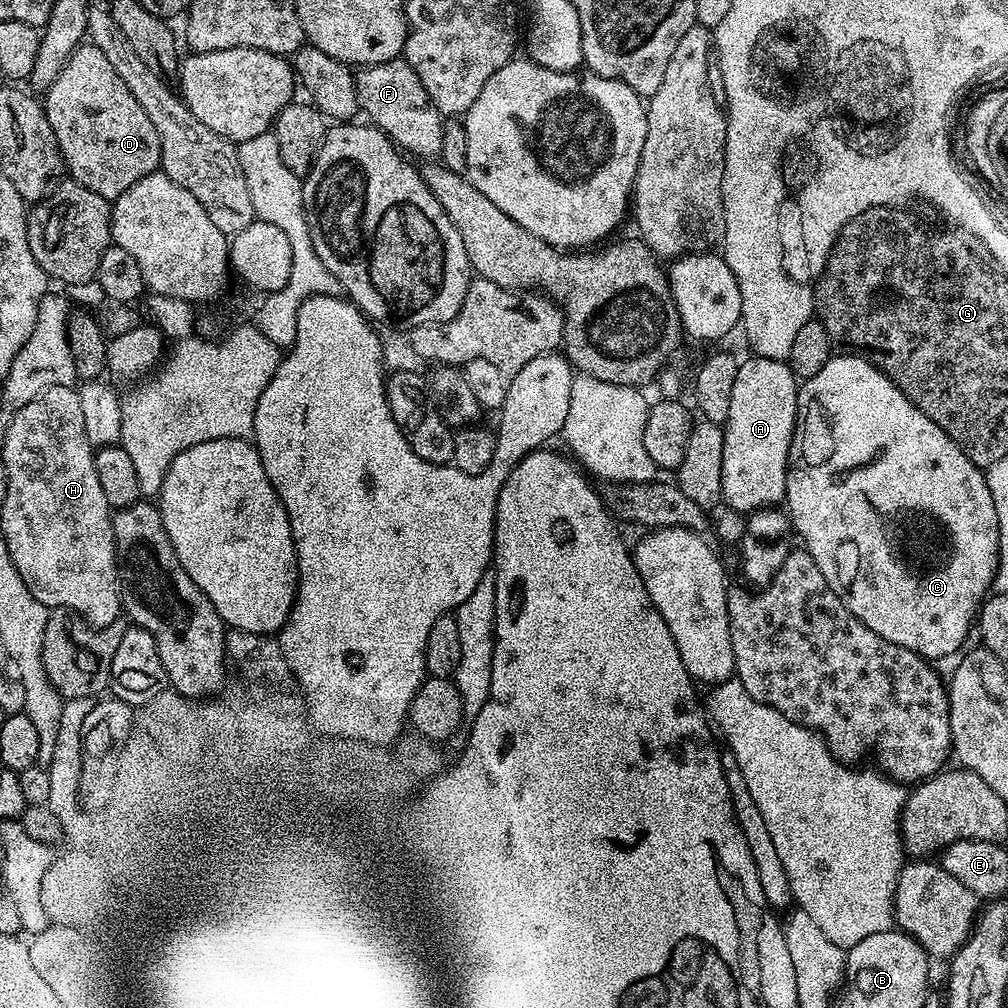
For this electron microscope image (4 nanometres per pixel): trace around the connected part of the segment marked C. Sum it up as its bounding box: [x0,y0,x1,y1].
[785,355,1000,662]

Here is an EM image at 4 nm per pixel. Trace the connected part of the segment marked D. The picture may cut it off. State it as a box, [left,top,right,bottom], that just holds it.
[42,43,160,202]

